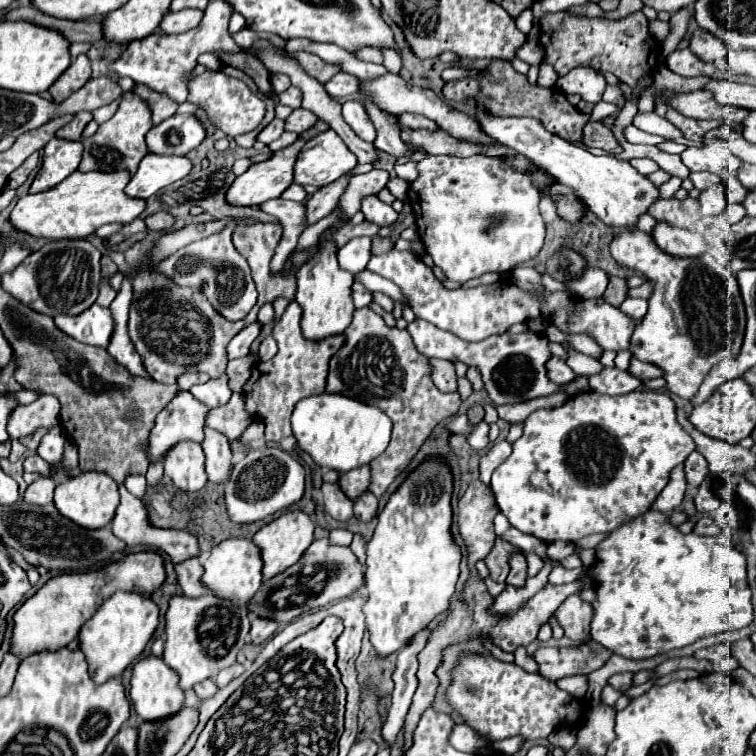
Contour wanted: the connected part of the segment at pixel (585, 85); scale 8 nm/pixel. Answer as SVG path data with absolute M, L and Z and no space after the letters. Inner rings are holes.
M577 67L569 71L565 77L559 77L557 81L557 89L565 93L579 93L589 103L599 103L605 93L605 87L605 77L591 67Z

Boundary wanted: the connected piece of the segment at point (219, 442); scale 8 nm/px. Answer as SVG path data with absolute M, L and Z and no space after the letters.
M205 427L203 429L203 453L205 453L205 465L207 465L207 475L209 481L213 483L225 483L229 469L231 469L231 449L229 449L229 439L215 431Z

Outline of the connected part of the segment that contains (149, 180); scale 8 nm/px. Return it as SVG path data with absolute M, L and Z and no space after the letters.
M147 153L139 163L137 173L127 183L125 193L133 199L149 199L159 189L183 179L189 171L191 161L187 157Z

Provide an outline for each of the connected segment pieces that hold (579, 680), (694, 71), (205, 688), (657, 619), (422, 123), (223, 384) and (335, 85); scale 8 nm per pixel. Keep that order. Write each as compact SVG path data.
M571 675L571 677L558 680L556 685L575 697L583 697L587 693L589 681L587 675Z
M677 49L667 57L667 67L681 77L699 77L713 75L715 69L711 63L703 63L691 49Z
M203 681L203 683L199 683L199 685L195 685L195 693L197 693L197 697L199 699L209 699L209 697L213 697L215 693L217 693L217 685L215 685L215 681Z
M647 511L639 519L617 527L615 533L609 533L609 537L597 545L593 575L597 599L593 601L595 617L591 621L591 637L627 659L649 659L691 645L701 637L743 629L753 623L752 591L747 581L745 555L733 547L729 537L679 533L677 527L667 523L667 515L659 511Z
M403 113L399 117L399 123L407 129L425 129L425 131L437 131L435 121L427 119L425 115L413 115L413 113Z
M227 375L223 377L217 377L217 379L209 379L207 383L199 383L199 385L193 385L189 389L189 393L201 401L203 405L207 405L209 409L213 407L221 407L229 401L231 397L231 391L227 387Z
M341 71L341 73L335 75L331 81L327 81L325 87L327 87L327 93L329 93L331 97L353 97L353 95L357 95L357 91L359 91L359 83L361 83L359 77Z

